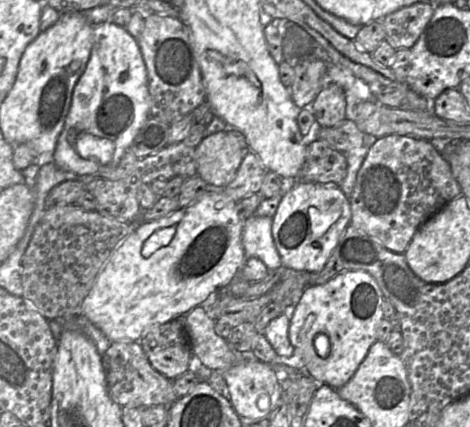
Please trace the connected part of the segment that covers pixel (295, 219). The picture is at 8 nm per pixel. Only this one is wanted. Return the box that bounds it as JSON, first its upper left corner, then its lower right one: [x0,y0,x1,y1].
[272,181,350,273]

